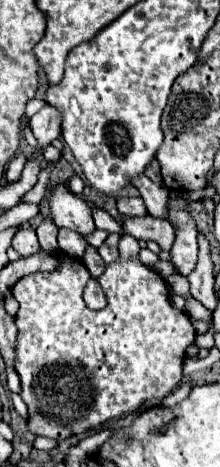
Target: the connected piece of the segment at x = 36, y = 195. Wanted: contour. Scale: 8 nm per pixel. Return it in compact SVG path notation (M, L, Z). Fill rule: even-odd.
M57 161L48 163L47 167L41 170L36 185L23 197L22 201L24 203L39 204L41 202L48 190L48 186L51 184L51 168L56 162Z

